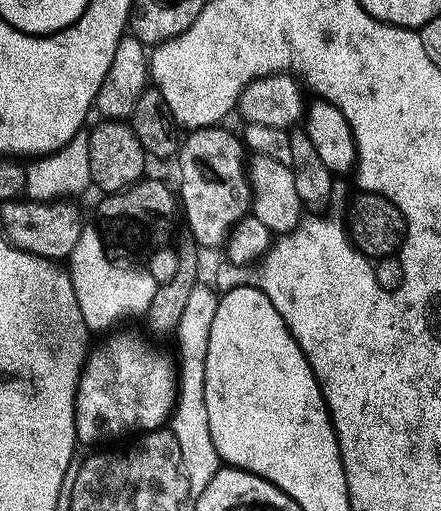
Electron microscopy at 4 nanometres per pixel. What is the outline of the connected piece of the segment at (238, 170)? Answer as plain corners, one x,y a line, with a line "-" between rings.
218,126
216,128
199,128
188,133
189,136
179,148
179,161
181,160
181,190
179,188
179,204
183,209
185,208
185,216
189,219
189,230
193,234
191,236
192,243
196,244
198,249
205,250
205,248
221,248
230,243
233,232
237,229
238,224
250,215
253,206
253,187
249,185
249,169
247,167
247,149
243,143
242,137
237,136
233,132
228,132
228,127

